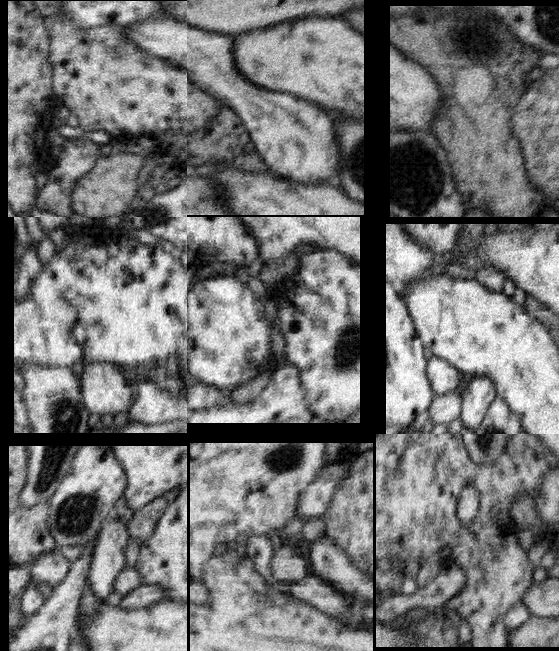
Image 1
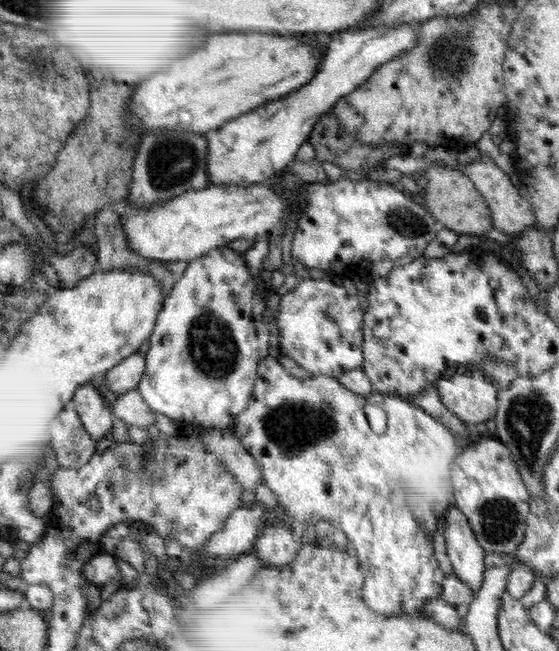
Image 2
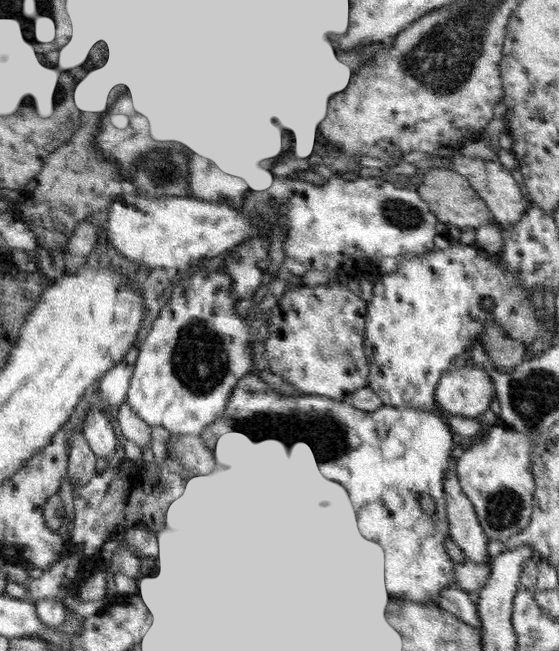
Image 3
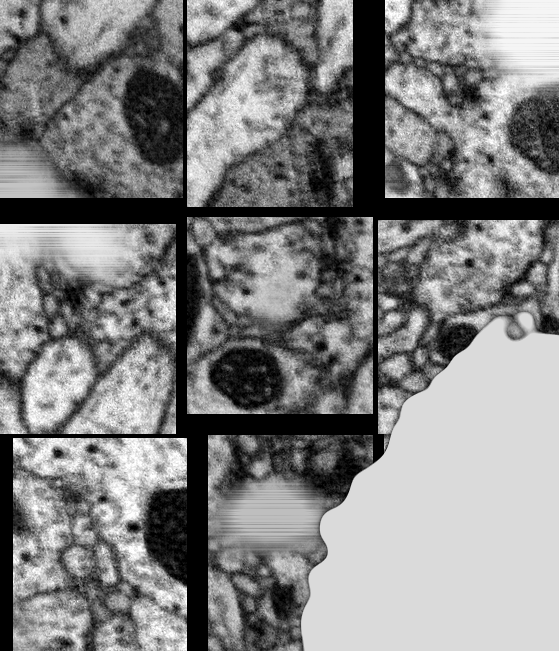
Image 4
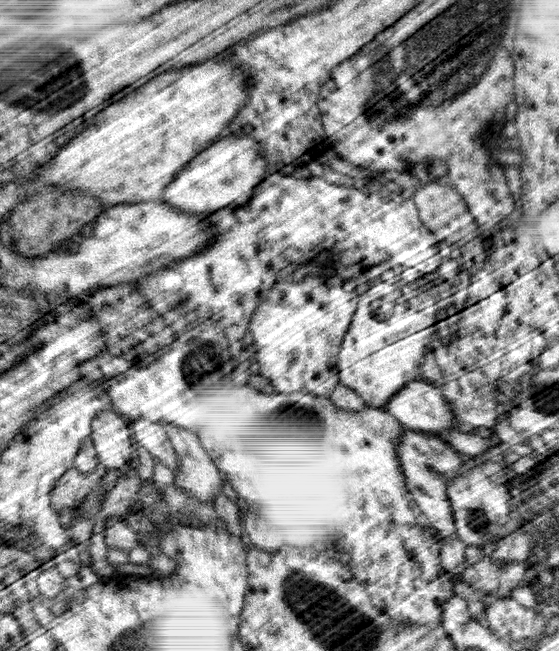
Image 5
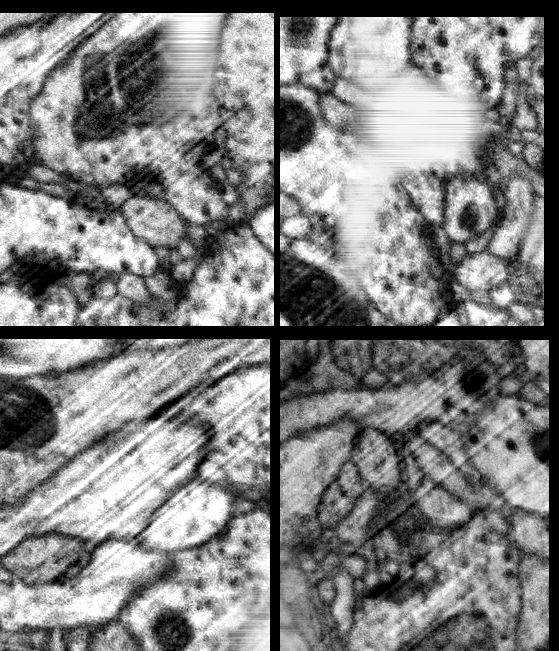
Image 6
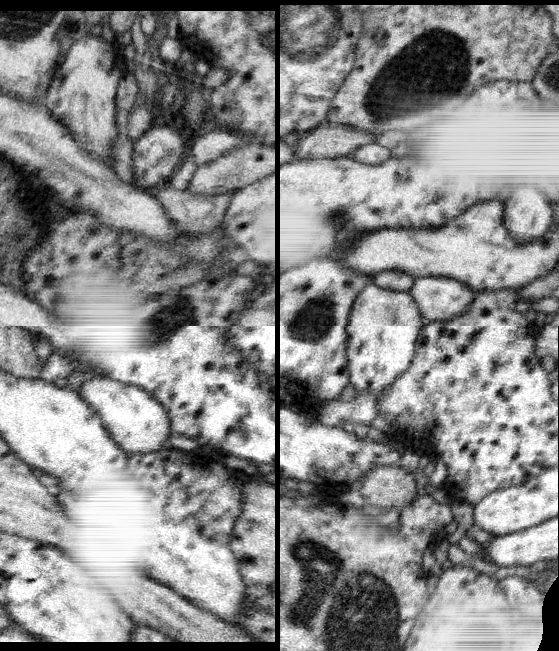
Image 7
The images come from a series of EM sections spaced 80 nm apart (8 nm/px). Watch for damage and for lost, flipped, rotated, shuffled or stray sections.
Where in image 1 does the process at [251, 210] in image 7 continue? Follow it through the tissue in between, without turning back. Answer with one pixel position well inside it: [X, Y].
[243, 486]

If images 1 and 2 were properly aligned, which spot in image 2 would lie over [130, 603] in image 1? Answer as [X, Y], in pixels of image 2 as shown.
[441, 611]

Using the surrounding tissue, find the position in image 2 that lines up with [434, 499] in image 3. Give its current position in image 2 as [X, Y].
[431, 509]

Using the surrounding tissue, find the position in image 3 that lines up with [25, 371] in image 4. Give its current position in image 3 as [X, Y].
[233, 201]

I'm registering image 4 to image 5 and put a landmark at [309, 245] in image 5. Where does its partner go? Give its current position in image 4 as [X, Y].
[360, 279]

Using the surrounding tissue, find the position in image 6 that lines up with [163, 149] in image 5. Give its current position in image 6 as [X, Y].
[144, 487]

